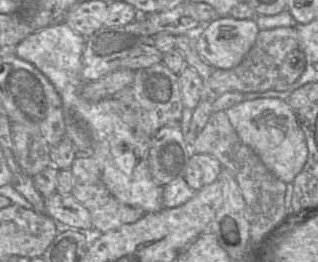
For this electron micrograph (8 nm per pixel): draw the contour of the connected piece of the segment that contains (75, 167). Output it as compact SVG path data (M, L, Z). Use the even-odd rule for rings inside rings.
M77 156L70 170L74 177L74 186L71 195L90 212L93 231L96 234L103 234L125 224L134 223L144 216L145 212L141 208L122 204L110 194L102 181L99 167L94 159L86 156Z

